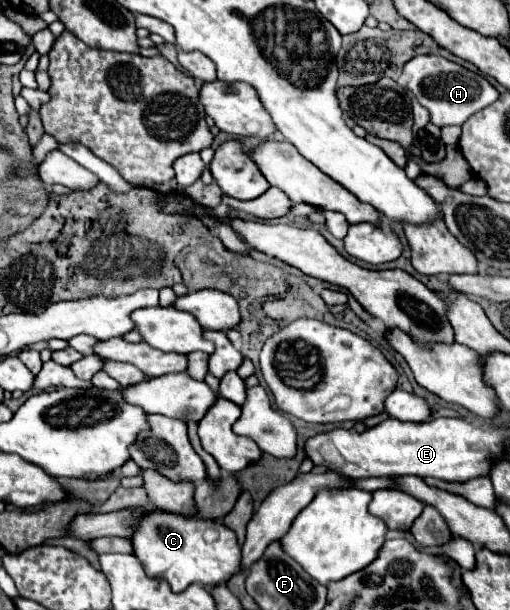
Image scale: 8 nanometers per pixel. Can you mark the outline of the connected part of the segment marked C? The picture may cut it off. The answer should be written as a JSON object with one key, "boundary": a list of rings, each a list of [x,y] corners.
{"boundary":[[[159,510],[139,520],[131,540],[135,556],[145,564],[145,570],[151,576],[167,580],[173,592],[183,592],[191,584],[201,584],[205,588],[227,584],[229,578],[241,572],[241,546],[237,544],[235,532],[219,520],[185,518]]]}

